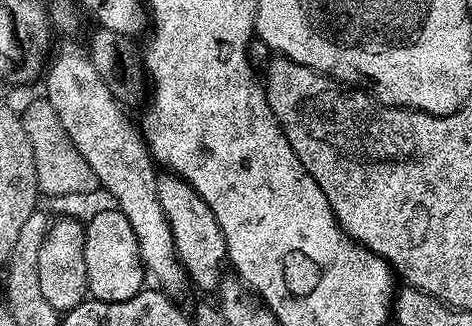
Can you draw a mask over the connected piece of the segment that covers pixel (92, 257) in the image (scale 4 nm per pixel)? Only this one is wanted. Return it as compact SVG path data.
M119 209L100 211L84 228L84 252L86 253L86 277L91 298L107 303L130 301L145 290L146 272L138 249L138 237L130 229L130 221Z

